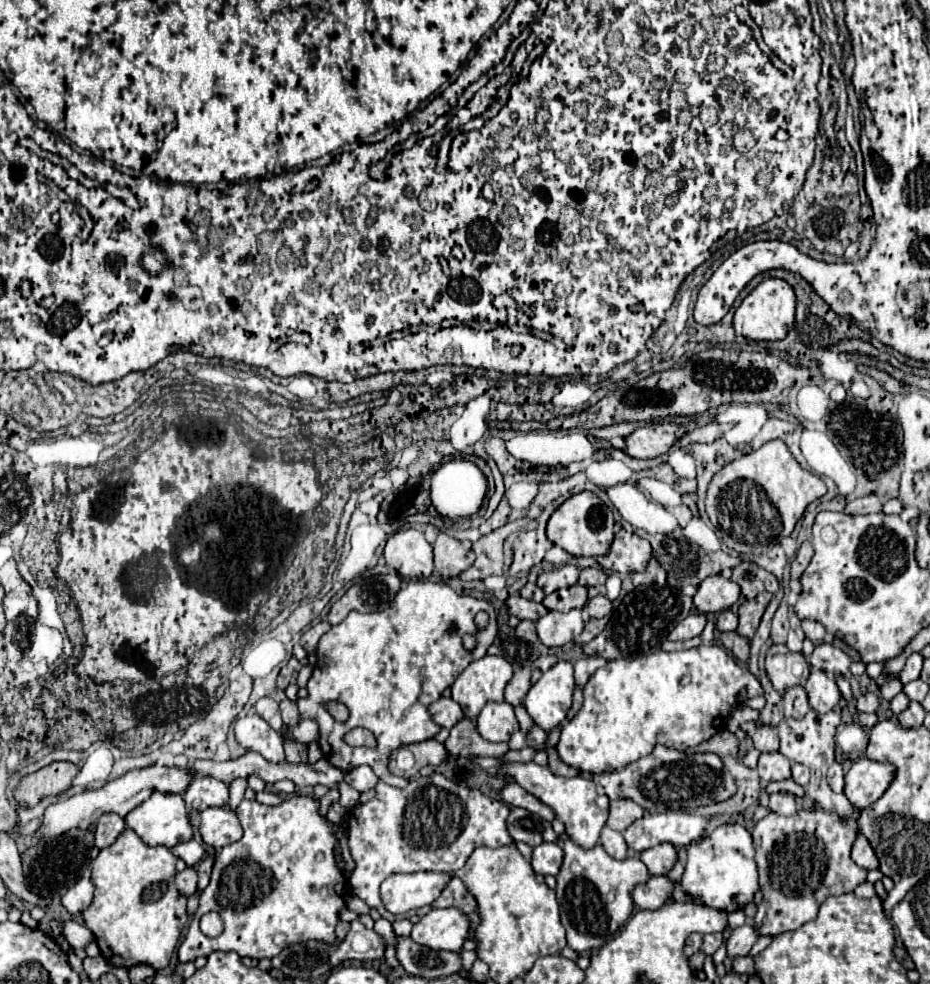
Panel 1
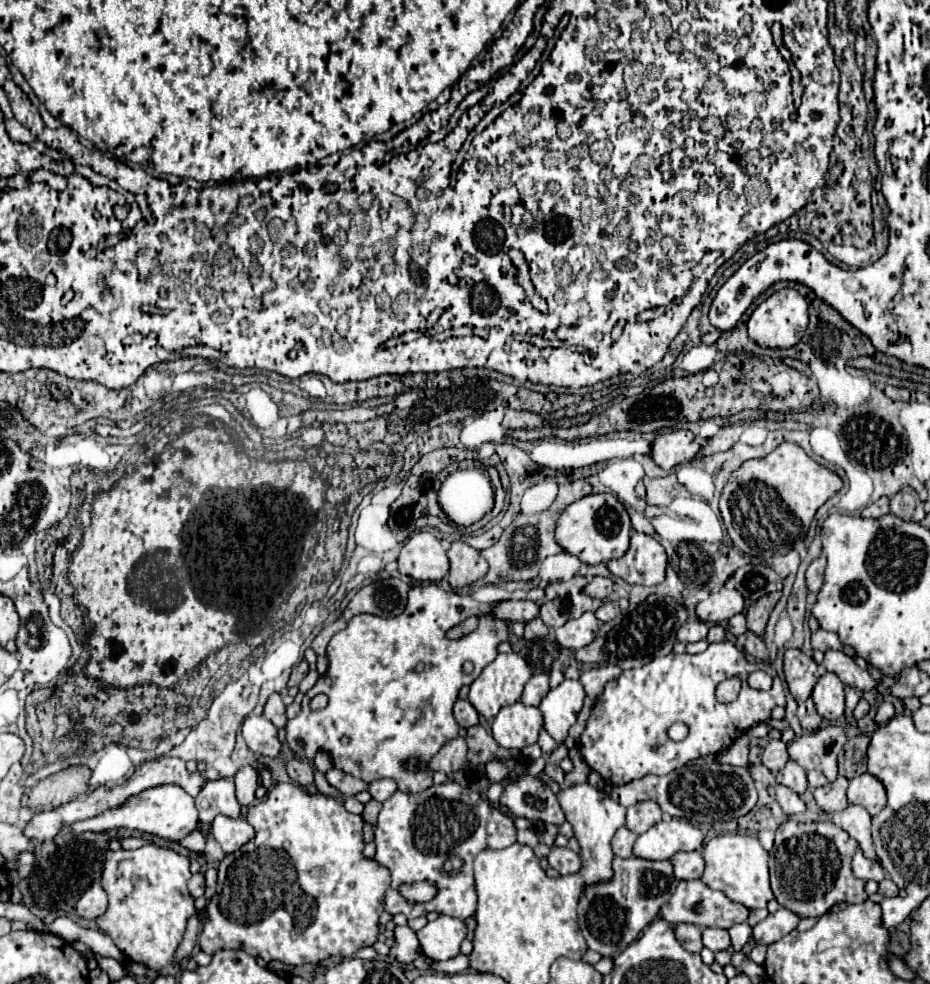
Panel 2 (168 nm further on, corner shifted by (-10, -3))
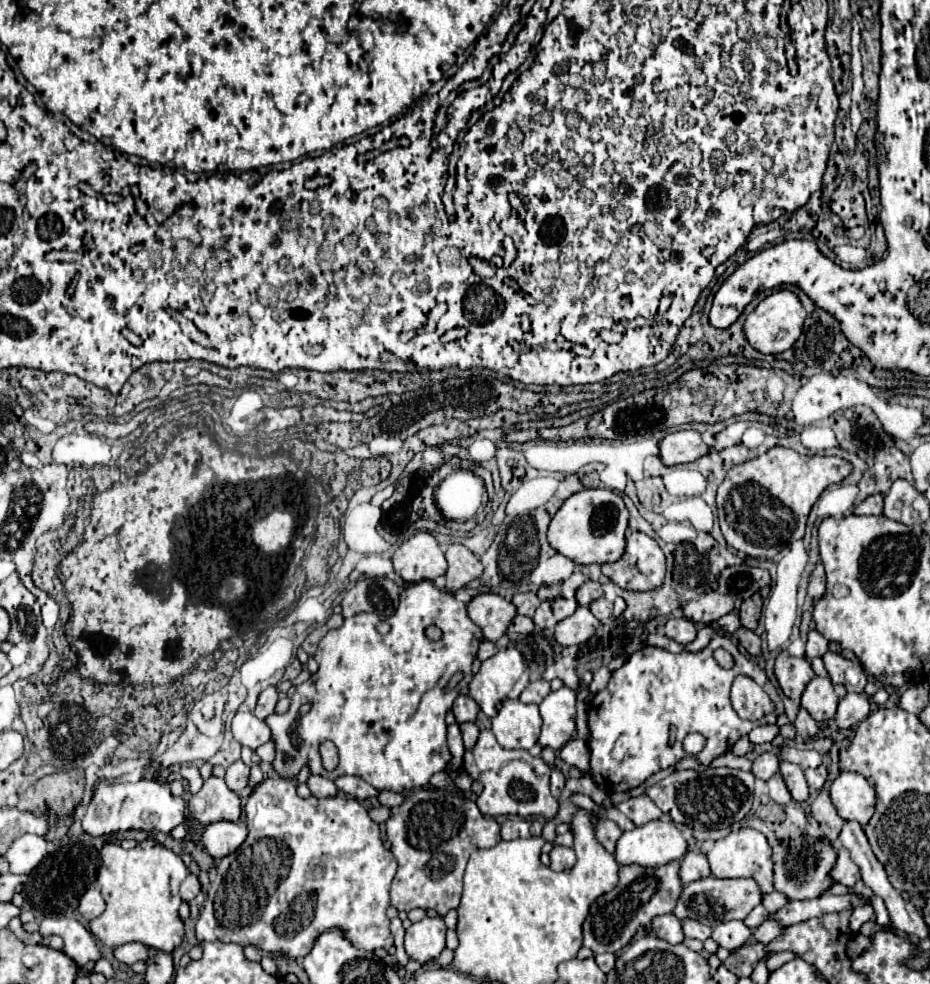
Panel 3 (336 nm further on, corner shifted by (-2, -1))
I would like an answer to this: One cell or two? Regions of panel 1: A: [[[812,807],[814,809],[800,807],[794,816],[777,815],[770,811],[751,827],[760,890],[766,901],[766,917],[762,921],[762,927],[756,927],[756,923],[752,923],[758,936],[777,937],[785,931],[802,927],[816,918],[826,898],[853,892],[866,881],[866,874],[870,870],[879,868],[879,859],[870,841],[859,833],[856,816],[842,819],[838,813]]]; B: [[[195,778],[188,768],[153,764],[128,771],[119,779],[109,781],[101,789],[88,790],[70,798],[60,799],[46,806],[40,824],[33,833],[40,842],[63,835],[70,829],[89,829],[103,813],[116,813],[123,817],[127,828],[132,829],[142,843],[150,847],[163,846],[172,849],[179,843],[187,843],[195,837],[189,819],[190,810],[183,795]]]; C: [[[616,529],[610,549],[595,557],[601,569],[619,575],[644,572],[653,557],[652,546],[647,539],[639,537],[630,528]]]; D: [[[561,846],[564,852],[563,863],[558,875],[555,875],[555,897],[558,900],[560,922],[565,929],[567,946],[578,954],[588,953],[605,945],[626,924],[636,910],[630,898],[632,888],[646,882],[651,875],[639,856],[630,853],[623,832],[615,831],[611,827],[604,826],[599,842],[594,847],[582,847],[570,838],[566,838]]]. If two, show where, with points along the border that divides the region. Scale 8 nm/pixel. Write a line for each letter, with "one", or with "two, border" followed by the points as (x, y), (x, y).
A: two, border (859, 833), (853, 840), (850, 855), (857, 864), (868, 871)
B: two, border (182, 796), (178, 793), (153, 791), (124, 818)
C: one
D: two, border (598, 842), (615, 858), (624, 859), (630, 853)

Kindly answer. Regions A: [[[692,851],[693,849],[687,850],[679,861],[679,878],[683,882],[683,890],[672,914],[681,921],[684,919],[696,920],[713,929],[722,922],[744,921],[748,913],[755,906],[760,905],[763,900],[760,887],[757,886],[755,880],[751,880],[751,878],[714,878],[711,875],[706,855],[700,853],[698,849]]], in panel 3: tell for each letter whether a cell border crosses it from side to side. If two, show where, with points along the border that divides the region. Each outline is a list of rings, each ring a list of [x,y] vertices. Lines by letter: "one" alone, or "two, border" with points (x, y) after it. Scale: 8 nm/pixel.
A: two, border (711, 875), (700, 877), (683, 885)

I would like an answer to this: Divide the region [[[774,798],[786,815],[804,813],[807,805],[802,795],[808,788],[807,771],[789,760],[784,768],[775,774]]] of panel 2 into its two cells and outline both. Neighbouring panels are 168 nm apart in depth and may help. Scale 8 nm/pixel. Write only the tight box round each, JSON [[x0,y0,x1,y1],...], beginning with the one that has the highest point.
[[775,760,809,797],[774,784,807,815]]

